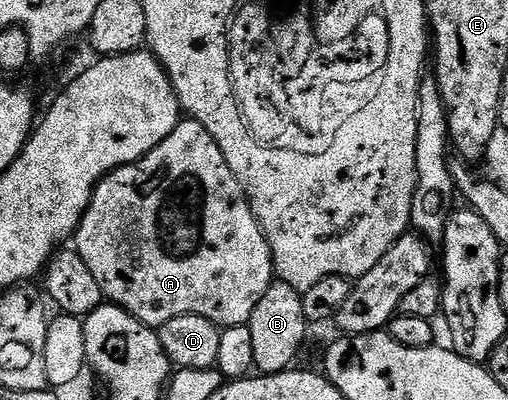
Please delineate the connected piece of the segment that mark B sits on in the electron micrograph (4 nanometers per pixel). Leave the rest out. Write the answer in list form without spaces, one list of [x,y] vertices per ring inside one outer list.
[[[275,282],[268,286],[268,294],[260,298],[256,310],[252,310],[249,325],[252,334],[252,358],[259,373],[285,372],[295,367],[294,359],[302,352],[306,340],[308,322],[304,318],[302,293],[292,286]]]

